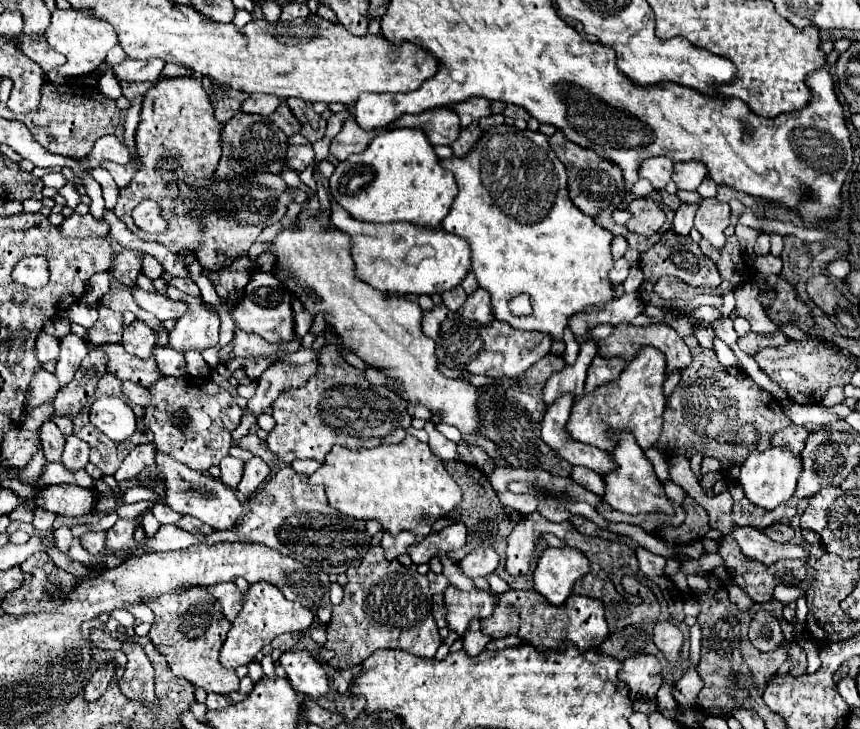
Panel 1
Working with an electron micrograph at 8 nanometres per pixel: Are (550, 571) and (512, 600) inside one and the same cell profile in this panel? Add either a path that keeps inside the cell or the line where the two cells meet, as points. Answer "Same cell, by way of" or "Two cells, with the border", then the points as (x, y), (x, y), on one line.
Two cells, with the border (534, 590), (539, 592), (554, 606), (562, 605), (573, 593)

